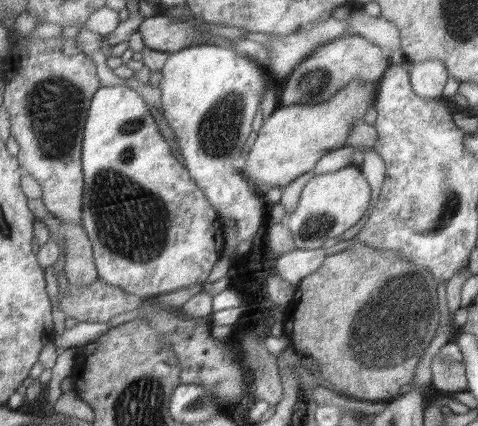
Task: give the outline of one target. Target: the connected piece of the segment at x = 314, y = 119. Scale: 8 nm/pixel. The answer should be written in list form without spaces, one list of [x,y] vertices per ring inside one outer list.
[[[354,80],[318,106],[302,104],[276,108],[263,122],[250,153],[240,163],[244,178],[254,178],[256,185],[264,189],[283,188],[302,174],[314,171],[321,156],[345,146],[354,121],[363,118],[369,106],[374,106],[377,86],[378,83],[364,84],[362,80]]]

